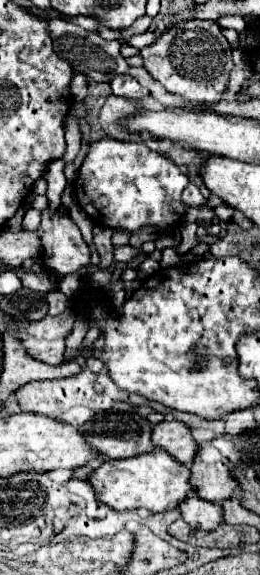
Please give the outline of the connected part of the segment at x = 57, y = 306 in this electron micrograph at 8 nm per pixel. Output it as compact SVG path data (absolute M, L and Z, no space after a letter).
M52 290L46 296L48 296L48 304L50 304L50 312L48 312L50 316L62 314L68 308L68 304L70 304L70 298L66 298L60 290Z

